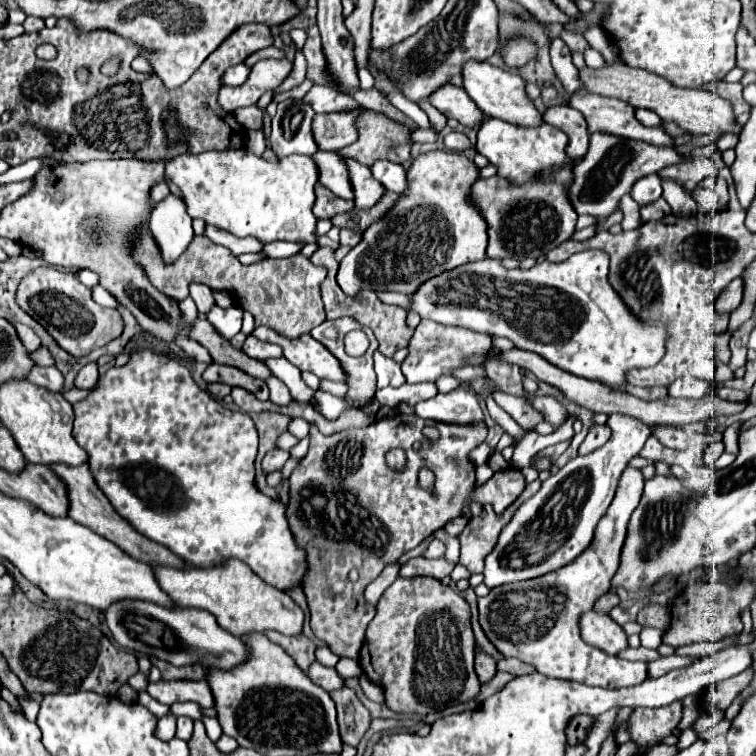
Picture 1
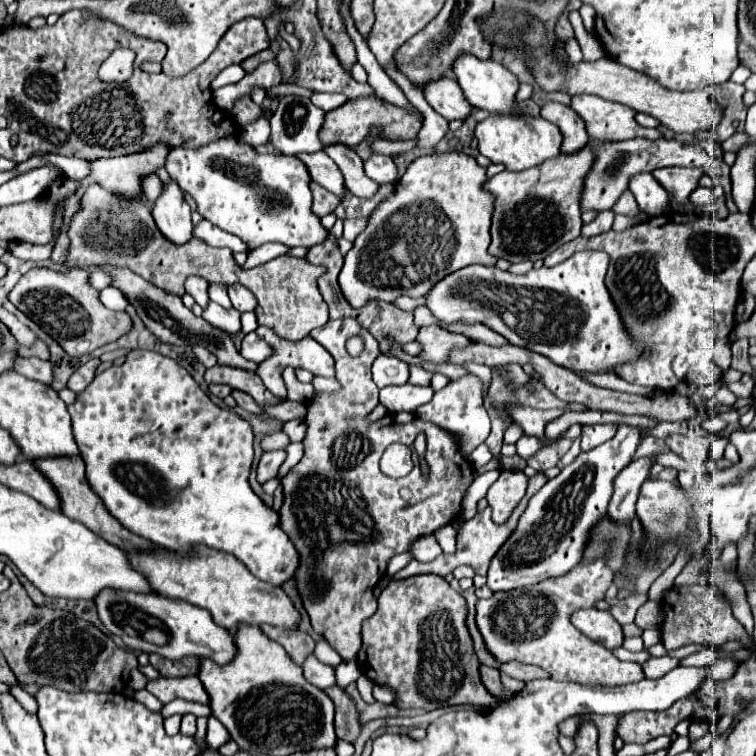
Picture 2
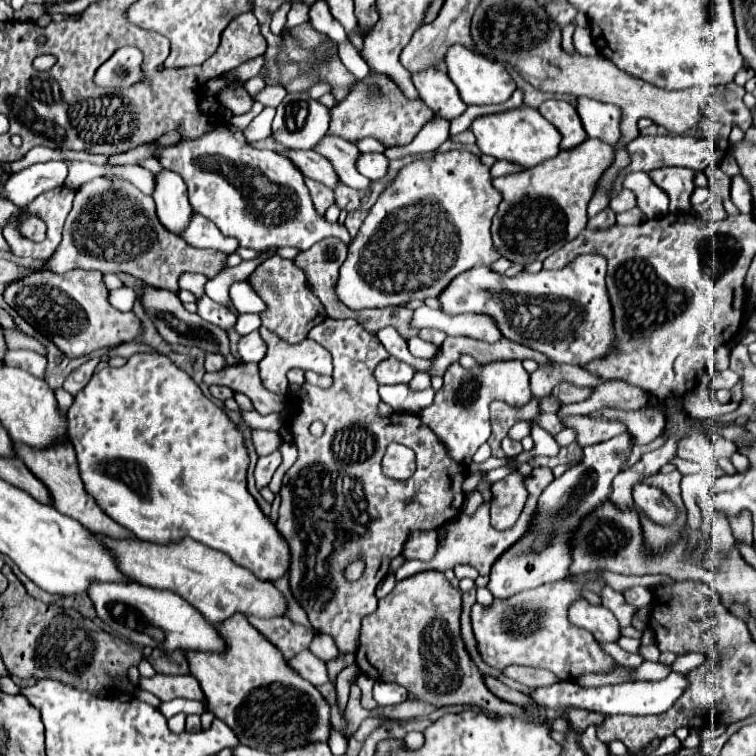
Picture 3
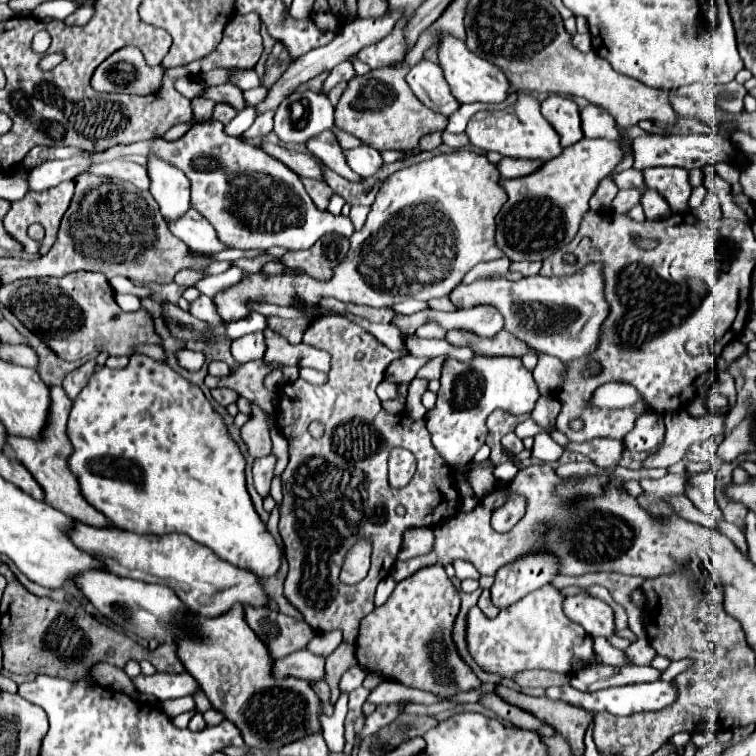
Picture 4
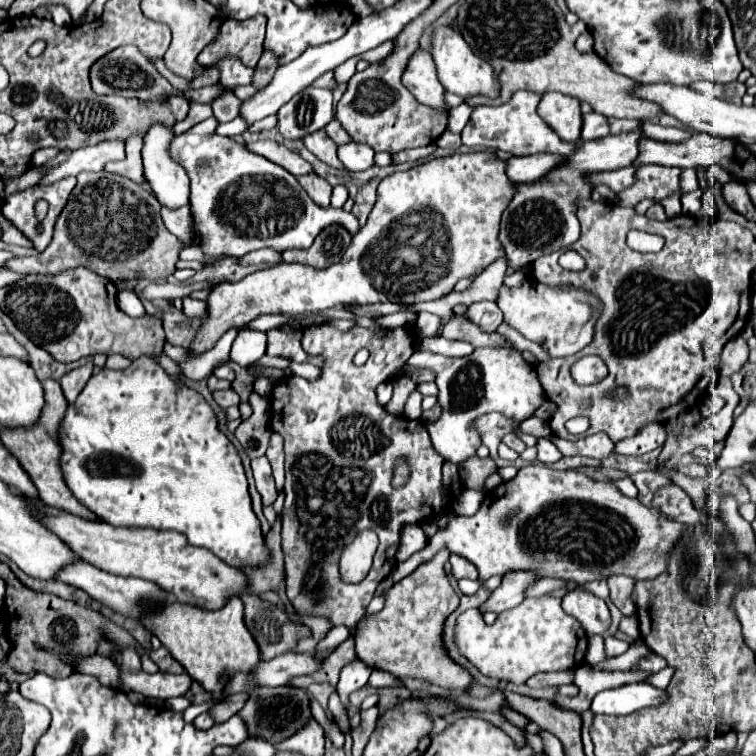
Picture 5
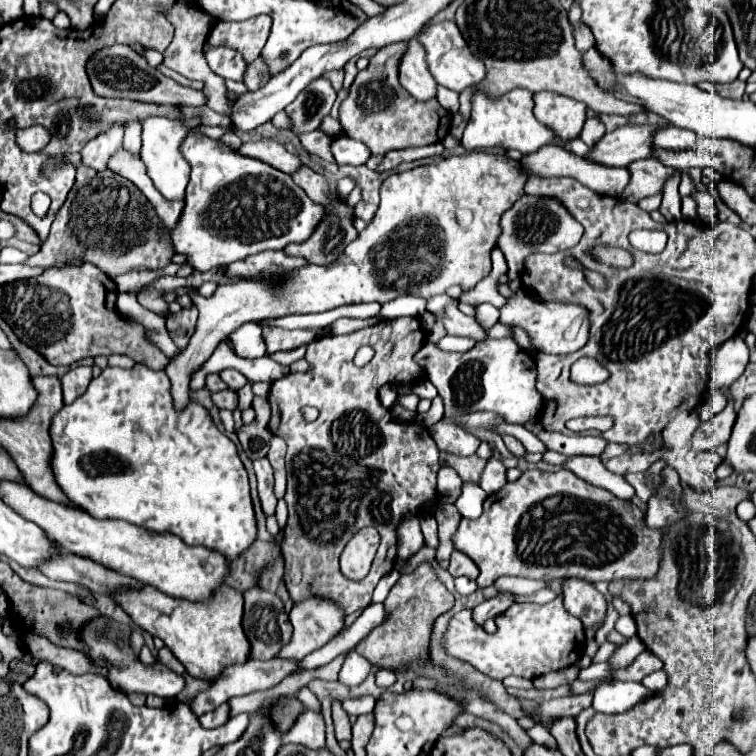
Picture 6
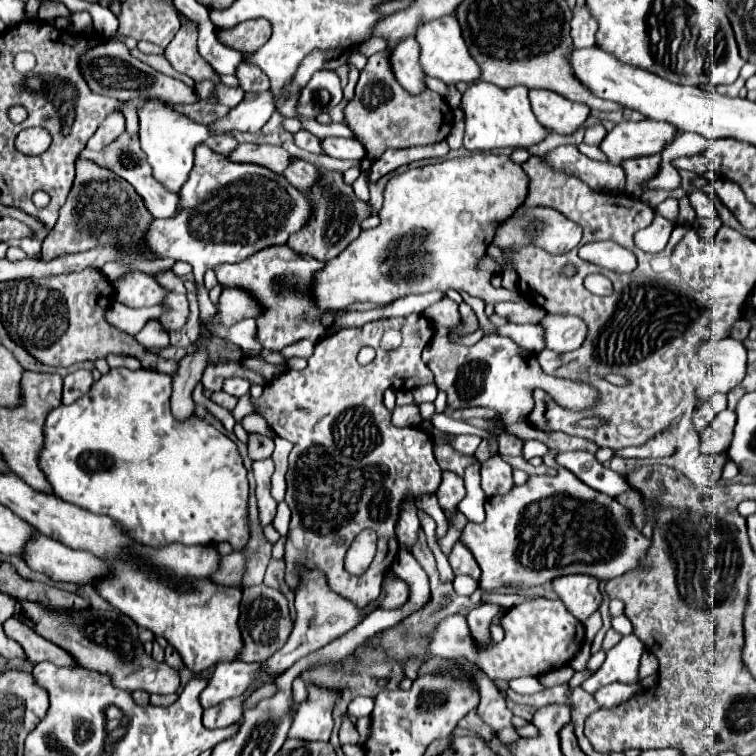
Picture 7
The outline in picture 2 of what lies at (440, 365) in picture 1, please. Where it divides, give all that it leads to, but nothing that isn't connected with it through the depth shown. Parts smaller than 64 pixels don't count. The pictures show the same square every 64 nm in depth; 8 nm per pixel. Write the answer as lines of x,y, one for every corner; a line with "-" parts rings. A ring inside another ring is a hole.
432,324
432,326
420,328
416,342
422,346
422,352
418,354
418,358
422,358
424,362
430,362
430,364
448,364
450,352
454,348
466,348
474,340
470,340
464,334
456,334
442,326
-
408,364
408,370
410,370
410,378
408,378
410,384
420,384
420,386
428,386
430,384
432,372
422,368
420,364

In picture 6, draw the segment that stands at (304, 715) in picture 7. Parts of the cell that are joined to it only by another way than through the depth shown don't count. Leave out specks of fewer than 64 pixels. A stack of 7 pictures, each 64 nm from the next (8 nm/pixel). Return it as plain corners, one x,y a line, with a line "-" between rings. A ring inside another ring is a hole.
306,710
304,714
300,714
300,720
296,720
296,726
292,726
292,730
282,736
282,746
286,744
300,744
310,750
322,750
324,748
322,714
316,714
312,710

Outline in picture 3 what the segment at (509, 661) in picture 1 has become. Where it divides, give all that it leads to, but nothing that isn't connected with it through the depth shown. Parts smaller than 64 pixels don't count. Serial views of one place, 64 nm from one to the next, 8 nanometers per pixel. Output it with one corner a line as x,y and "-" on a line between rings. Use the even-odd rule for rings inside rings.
508,666
504,670
504,674
512,680
518,680
530,688
536,686
550,686
556,682
556,678
552,676
552,672
548,670
540,670
540,668
530,668
530,666

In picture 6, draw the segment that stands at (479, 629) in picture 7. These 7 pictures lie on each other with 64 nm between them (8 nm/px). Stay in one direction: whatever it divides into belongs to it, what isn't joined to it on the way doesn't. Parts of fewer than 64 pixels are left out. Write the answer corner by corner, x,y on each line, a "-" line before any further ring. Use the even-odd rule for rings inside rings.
498,592
494,598
478,604
478,606
472,610
472,612
474,612
474,620
476,620
478,624
484,624
484,620
496,618
496,616
500,616
502,612
506,612
514,602
516,602
516,594
512,594
512,592

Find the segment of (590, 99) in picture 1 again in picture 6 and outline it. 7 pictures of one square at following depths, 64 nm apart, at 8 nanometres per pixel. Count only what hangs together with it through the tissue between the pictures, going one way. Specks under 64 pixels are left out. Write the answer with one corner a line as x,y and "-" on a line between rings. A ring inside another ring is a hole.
590,116
590,118
586,118
586,122
584,122
584,128
582,128
582,132
580,132
580,138
582,138
588,146
592,146
594,142
598,142
598,140
604,136
604,132
606,132
606,128
604,128
602,120
600,120
598,116

